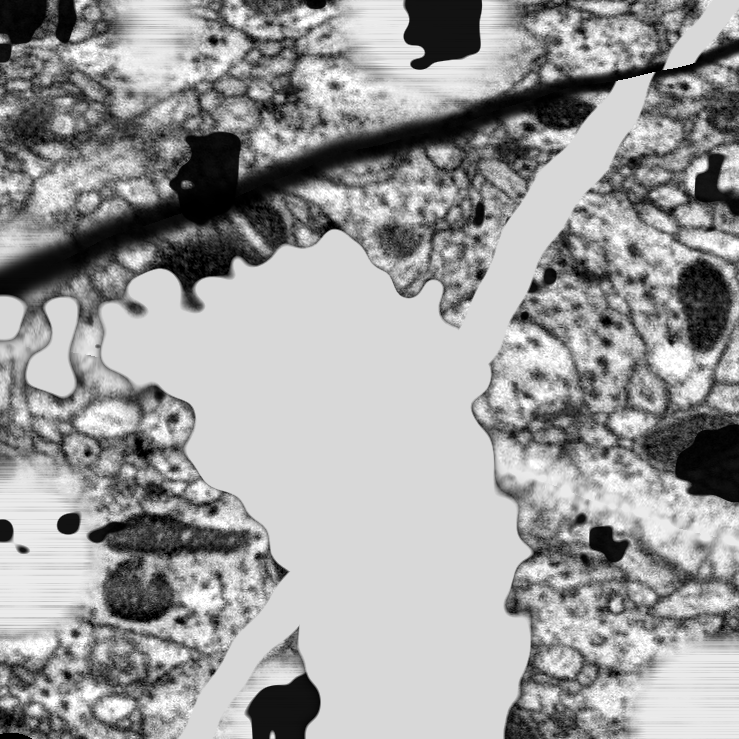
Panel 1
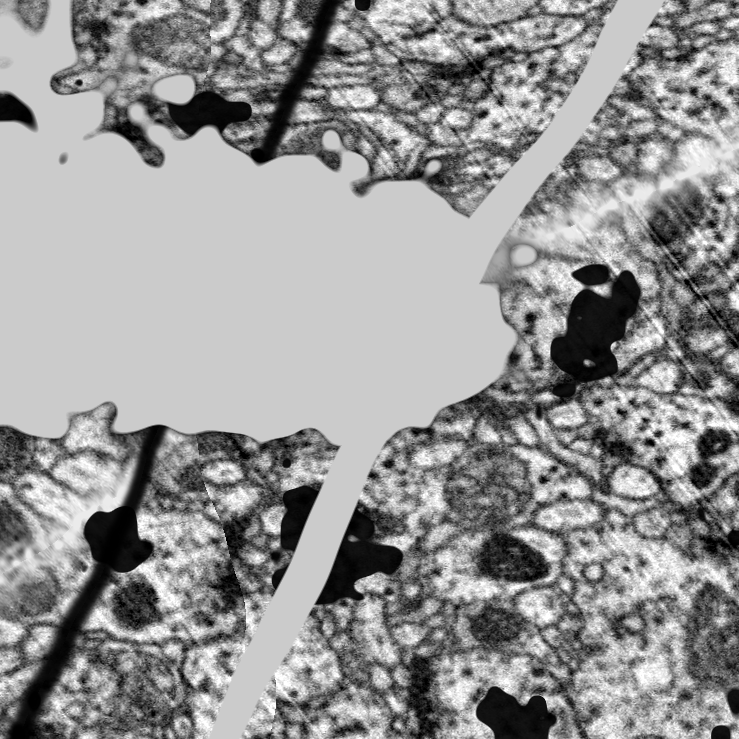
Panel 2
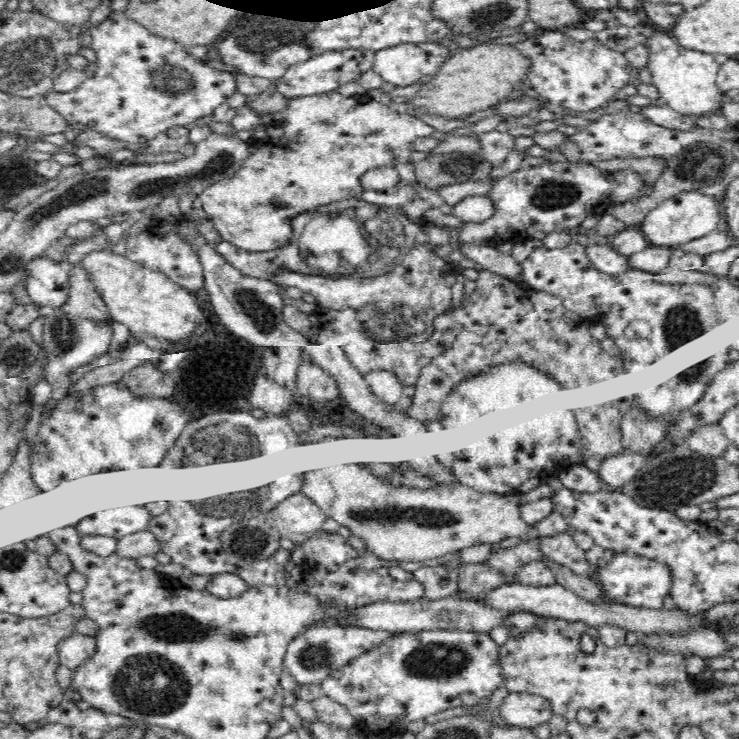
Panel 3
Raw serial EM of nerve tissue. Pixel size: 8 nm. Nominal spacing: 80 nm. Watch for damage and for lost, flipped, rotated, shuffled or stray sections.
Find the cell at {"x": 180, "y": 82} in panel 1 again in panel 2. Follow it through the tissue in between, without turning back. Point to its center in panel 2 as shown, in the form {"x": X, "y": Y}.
{"x": 157, "y": 46}

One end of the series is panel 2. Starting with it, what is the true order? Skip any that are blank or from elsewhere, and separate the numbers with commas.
2, 3, 1

